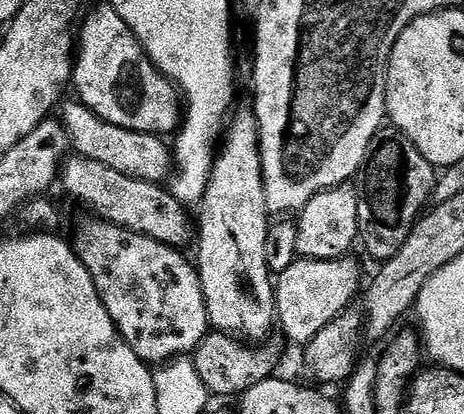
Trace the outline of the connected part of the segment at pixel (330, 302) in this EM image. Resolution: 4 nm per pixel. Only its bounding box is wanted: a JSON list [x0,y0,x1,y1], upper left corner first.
[275,257,361,345]

